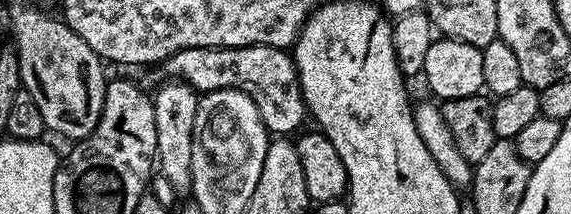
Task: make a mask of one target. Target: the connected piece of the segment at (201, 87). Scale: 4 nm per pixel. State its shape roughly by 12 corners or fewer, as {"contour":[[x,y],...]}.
{"contour":[[273,46],[190,48],[165,75],[240,90],[269,135],[306,122],[296,64]]}

